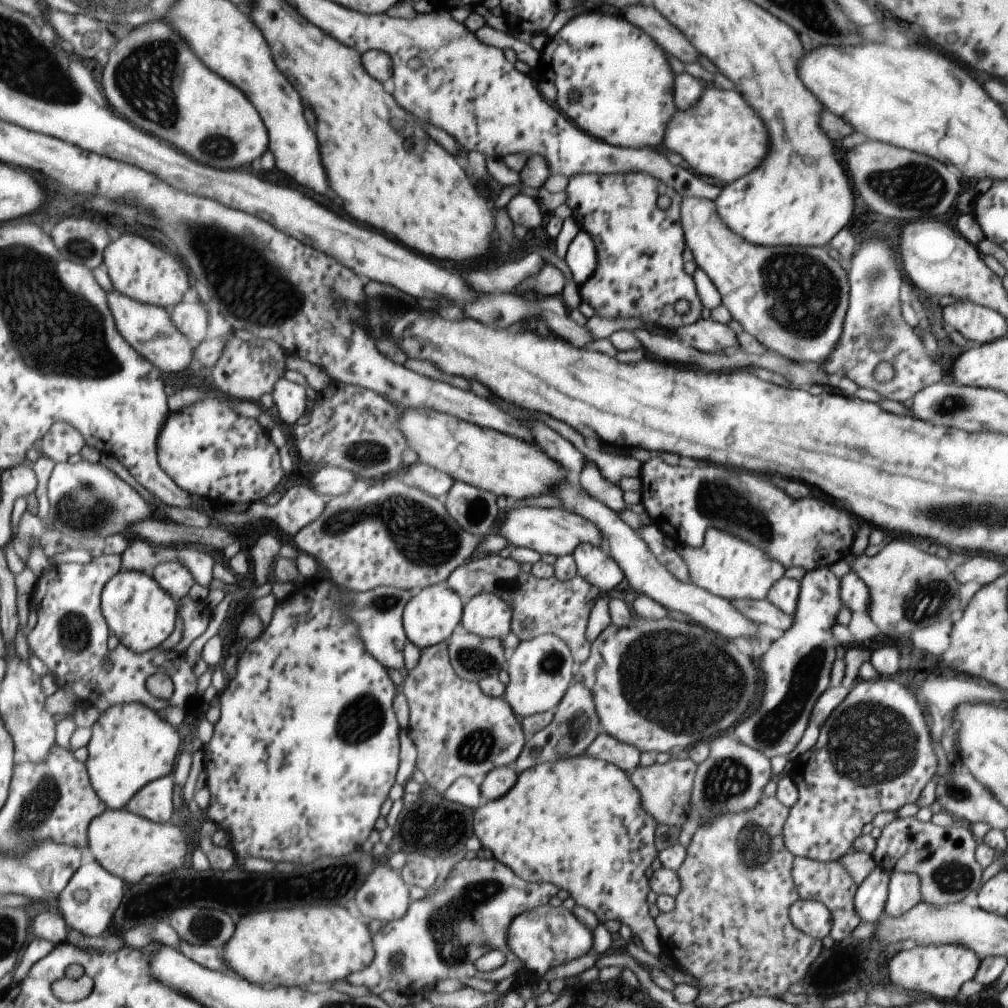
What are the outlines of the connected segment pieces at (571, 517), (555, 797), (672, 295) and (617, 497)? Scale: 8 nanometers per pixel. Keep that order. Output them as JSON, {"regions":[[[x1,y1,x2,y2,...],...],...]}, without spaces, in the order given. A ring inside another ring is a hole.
{"regions":[[[522,506,510,510,500,522,498,534,508,540,508,544,515,547,526,547,540,554,552,554,556,558,566,555,572,555,581,544,598,544,604,543,602,534,598,526,576,512,567,512,562,508,534,508,532,506]],[[578,755,576,757,563,757,554,762,538,764,523,770,517,777,517,782,510,789,508,794,501,796,498,800,490,800,483,802,474,813,474,835,480,840,481,846,488,848,493,856,501,861,502,864,509,867,522,880,528,882,545,882,553,885,558,885,560,890,566,890,569,893,576,905,584,906,586,910,590,910,596,915,600,923,605,923,607,920,618,920,621,924,626,924,631,928,634,936,638,936,642,942,642,947,656,957,661,958,661,940,660,933,656,930,656,920,648,914,648,902,646,896,650,892,648,886,648,878,644,874,644,870,652,864,652,860,656,858,656,846,654,846,654,828,656,828,656,820,654,816,650,816,644,808,640,800,640,792,634,786,633,782,628,780,628,776,624,774,624,770,618,768,611,762,606,762,602,759,590,758,589,756]],[[643,172,624,174,581,174,569,178,566,188,566,205,572,209,580,230,589,232,597,245,598,267,592,278,579,286,578,294,581,302,588,303,598,318,638,318,644,324,654,325,666,331,674,332,682,326,690,326,700,318,700,300,692,280,684,272,684,233,681,225,682,196,666,186,662,180],[660,196,668,196,670,206,663,210,658,207],[688,300,690,312,678,314,676,302]],[[586,462,584,470,578,476,578,484,596,500,604,503,604,506,611,508,616,514,624,512,629,506,623,496,623,490,616,484,608,482,593,462]]]}

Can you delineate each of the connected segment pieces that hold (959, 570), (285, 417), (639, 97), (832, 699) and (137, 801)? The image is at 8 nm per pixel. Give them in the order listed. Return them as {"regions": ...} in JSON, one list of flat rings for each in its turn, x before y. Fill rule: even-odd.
{"regions":[[[974,556,968,560,968,564,960,564,953,572,960,585,976,582,983,587,1000,578,1004,574,1004,568,994,558]],[[286,377,280,378,272,395,278,408,279,421,297,425,302,416,310,412,307,386,292,382]],[[586,12,567,22,546,46,539,52,537,73,554,82,557,90,555,103,570,120,575,121,584,132,607,141,608,144,628,148,652,148,660,146,668,128,670,118,676,114,676,104,672,98,674,72,664,50,638,26,624,20,624,16,608,16,601,12],[574,89,578,100,572,100]],[[841,683,837,688,828,688,825,694,817,700,817,704,810,715,805,735,802,736,801,742,797,744,797,747,788,754,788,761,795,762,801,754,804,754,816,744,821,726,834,711,840,709,841,702,848,696,848,692,849,688,842,686]],[[172,774,155,780,138,792,127,809,154,822,171,823,176,814,174,792,176,792,176,778]]]}

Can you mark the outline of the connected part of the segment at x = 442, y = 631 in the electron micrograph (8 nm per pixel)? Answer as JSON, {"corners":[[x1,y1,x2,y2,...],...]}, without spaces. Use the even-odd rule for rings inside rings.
{"corners":[[432,585,415,592,404,612,404,627,408,640,421,649,447,642,462,616,462,602,450,587]]}

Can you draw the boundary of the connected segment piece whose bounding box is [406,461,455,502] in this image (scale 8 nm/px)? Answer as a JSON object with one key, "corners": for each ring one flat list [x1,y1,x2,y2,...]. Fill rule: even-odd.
{"corners":[[419,461,409,466,406,475,412,478,416,488,443,502,455,482,448,474]]}

